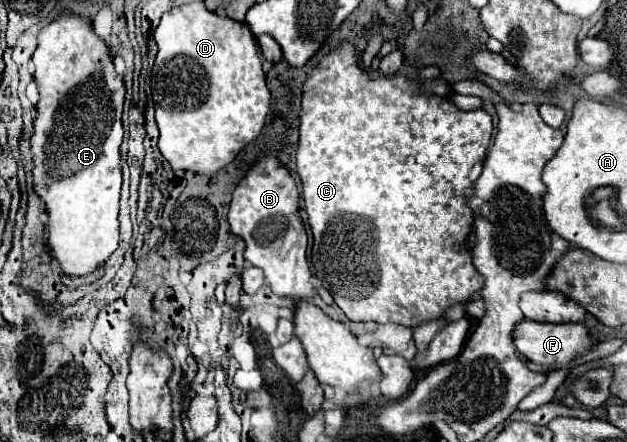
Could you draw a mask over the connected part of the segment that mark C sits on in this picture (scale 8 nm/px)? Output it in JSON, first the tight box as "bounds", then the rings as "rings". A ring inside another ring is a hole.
{"bounds":[296,42,492,326],"rings":[[[342,42],[340,46],[332,48],[328,54],[324,54],[308,72],[308,78],[304,82],[304,94],[302,94],[302,116],[300,116],[300,140],[296,148],[296,170],[302,180],[302,196],[308,212],[308,222],[314,234],[314,246],[312,246],[312,266],[316,270],[316,278],[322,280],[322,286],[332,294],[340,310],[346,314],[352,322],[376,322],[376,324],[402,324],[402,326],[420,326],[428,320],[436,320],[444,314],[446,308],[452,304],[464,304],[468,302],[482,286],[484,278],[474,268],[470,252],[462,252],[466,248],[466,238],[472,232],[474,214],[468,206],[474,182],[478,180],[482,172],[482,162],[486,156],[486,150],[490,146],[492,138],[492,118],[484,110],[472,110],[464,112],[456,108],[456,104],[450,98],[428,94],[420,90],[420,84],[416,80],[410,80],[402,74],[386,76],[386,78],[370,78],[360,68],[356,48],[350,42]]]}

